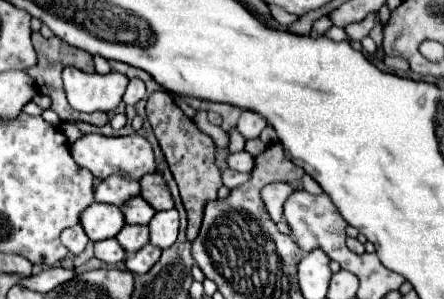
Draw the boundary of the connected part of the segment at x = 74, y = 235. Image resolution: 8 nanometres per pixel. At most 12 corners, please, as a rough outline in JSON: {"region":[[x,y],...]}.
{"region":[[81,224],[65,228],[61,242],[77,256],[89,238]]}

